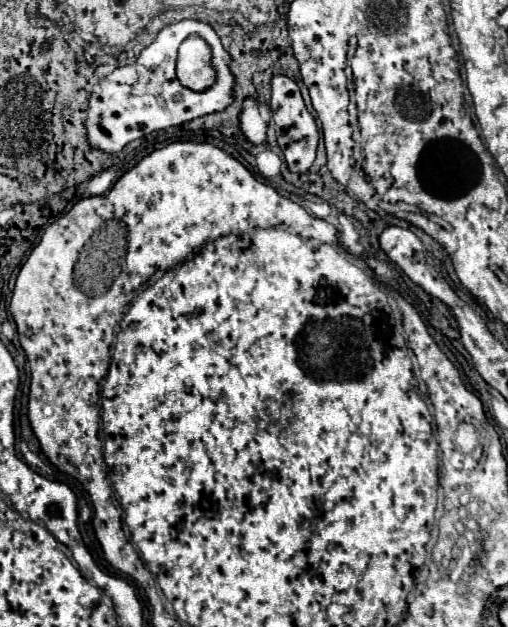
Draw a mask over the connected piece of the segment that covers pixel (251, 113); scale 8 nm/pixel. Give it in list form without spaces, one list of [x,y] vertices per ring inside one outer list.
[[[246,98],[244,100],[244,108],[242,108],[242,116],[240,116],[240,126],[244,136],[252,142],[252,144],[262,144],[266,140],[266,122],[260,116],[258,110],[258,102],[254,98]]]

